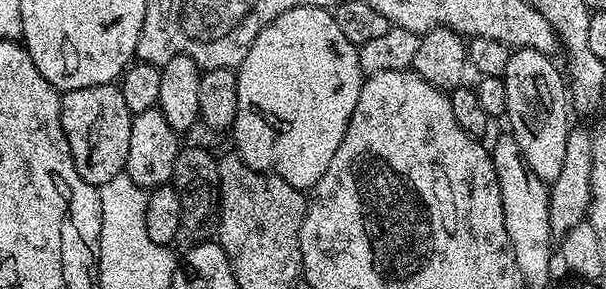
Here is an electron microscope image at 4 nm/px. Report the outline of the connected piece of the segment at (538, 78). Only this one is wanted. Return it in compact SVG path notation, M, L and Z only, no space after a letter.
M523 47L510 54L503 76L507 89L505 115L509 119L508 130L519 145L531 173L546 185L552 185L563 170L571 130L569 103L565 100L567 83L553 63L556 62L550 56L539 53L534 47Z

